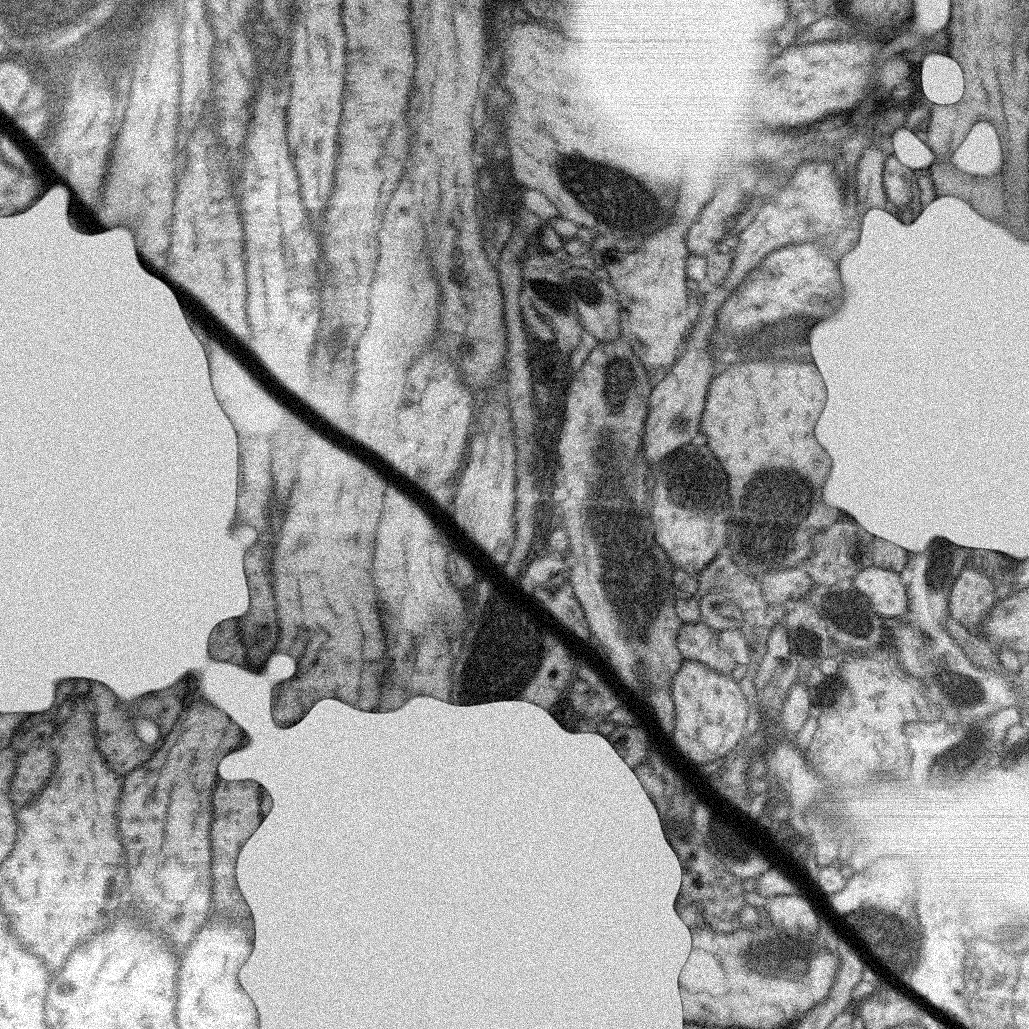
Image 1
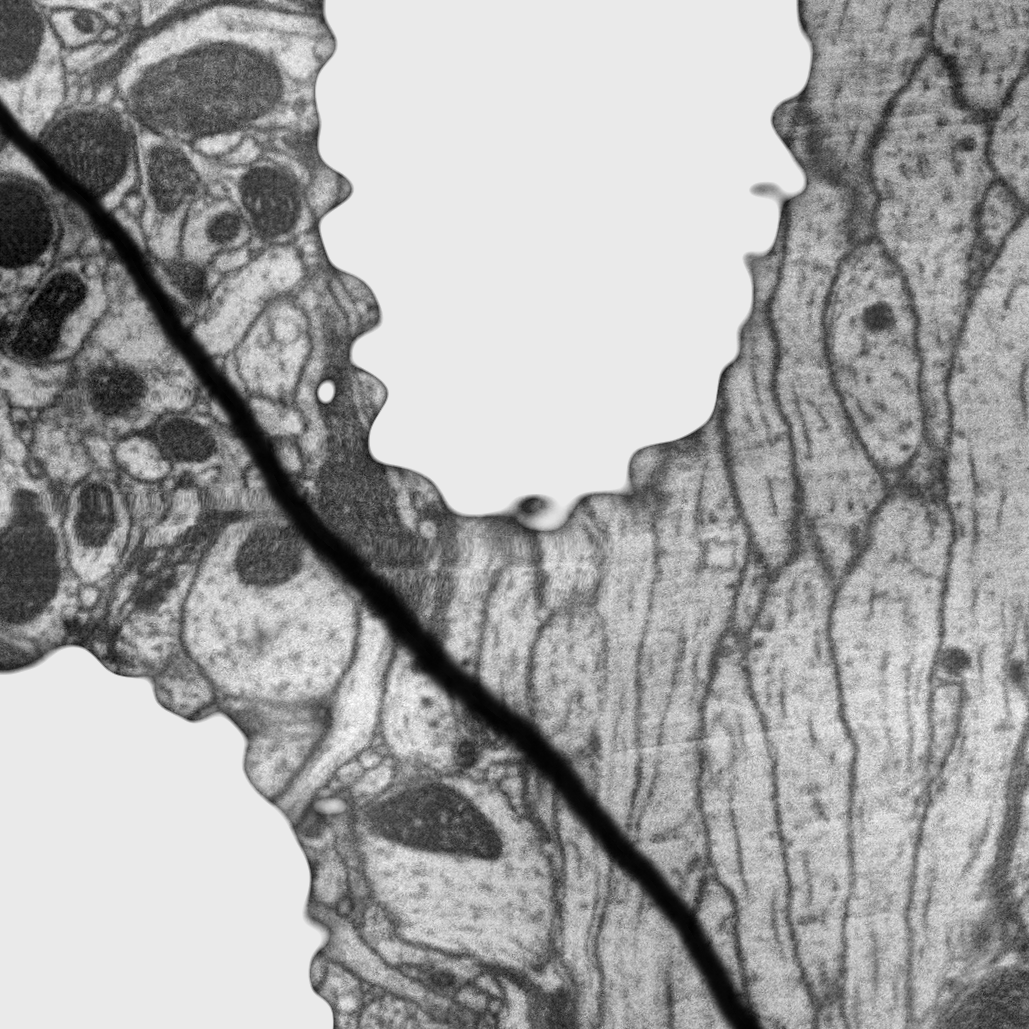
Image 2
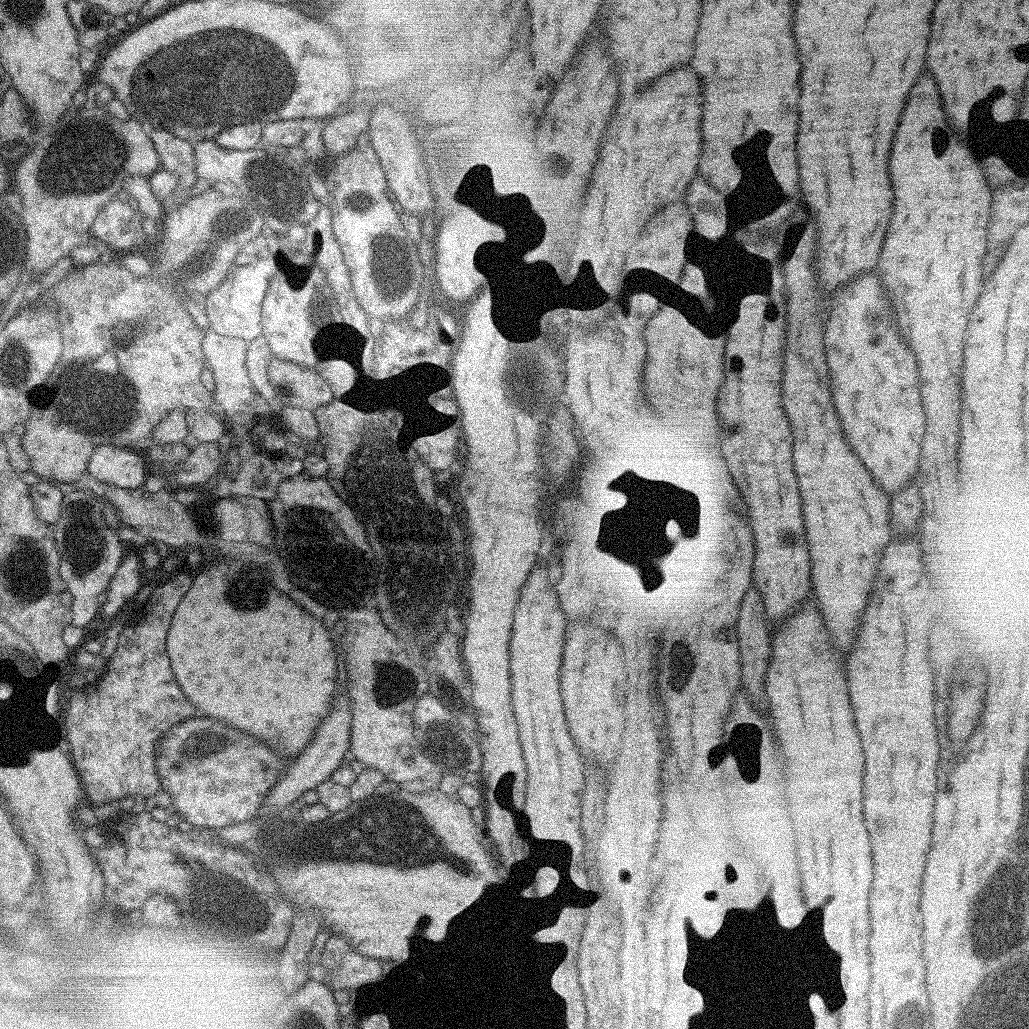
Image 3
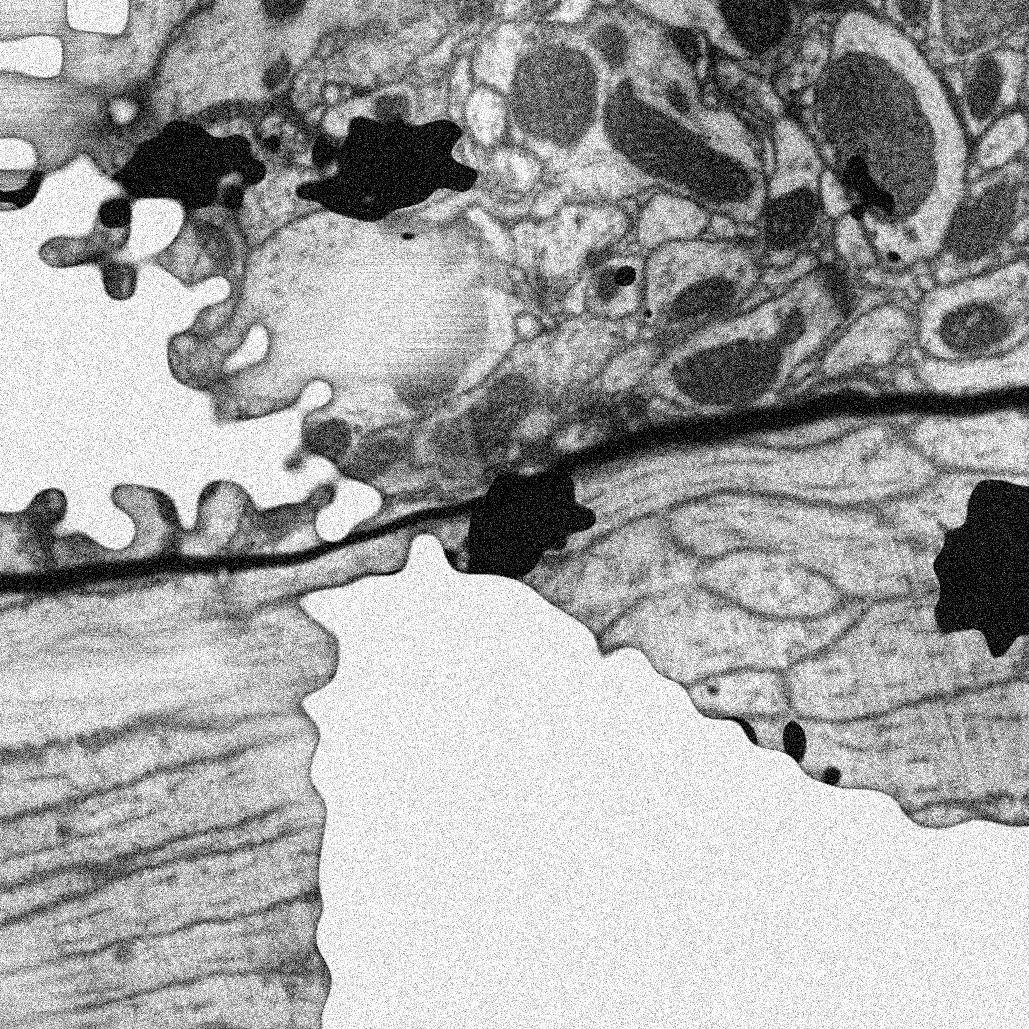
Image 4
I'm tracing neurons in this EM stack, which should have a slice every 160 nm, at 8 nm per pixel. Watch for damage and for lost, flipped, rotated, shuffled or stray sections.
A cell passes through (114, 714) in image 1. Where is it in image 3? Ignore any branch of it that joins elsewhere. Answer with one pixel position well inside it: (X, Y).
(878, 382)

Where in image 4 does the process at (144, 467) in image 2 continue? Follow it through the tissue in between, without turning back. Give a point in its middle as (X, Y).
(484, 112)

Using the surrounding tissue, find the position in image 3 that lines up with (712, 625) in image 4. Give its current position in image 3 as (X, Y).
(678, 343)

